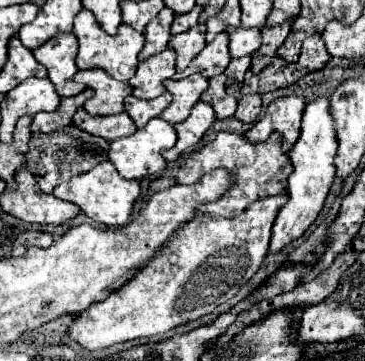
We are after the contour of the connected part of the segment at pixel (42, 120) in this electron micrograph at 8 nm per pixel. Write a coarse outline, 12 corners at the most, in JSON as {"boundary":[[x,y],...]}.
{"boundary":[[94,91],[62,99],[56,111],[34,115],[32,133],[54,133],[70,125],[72,115]]}

